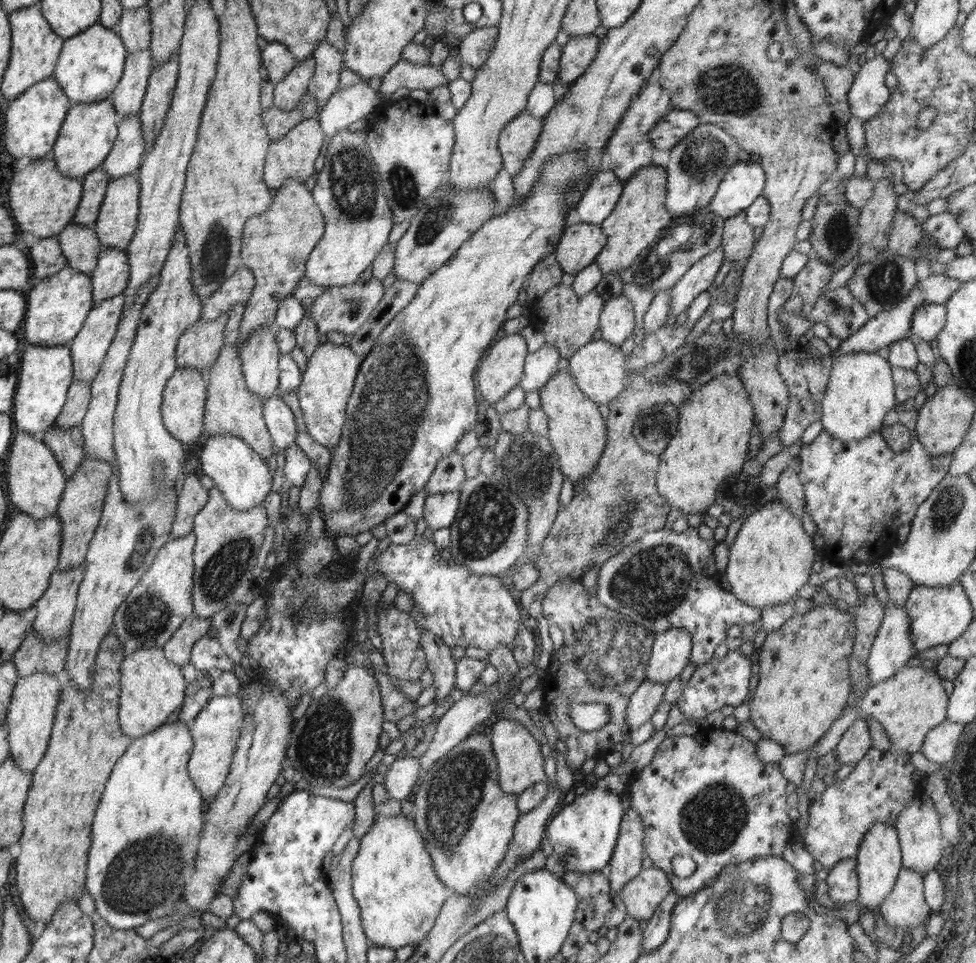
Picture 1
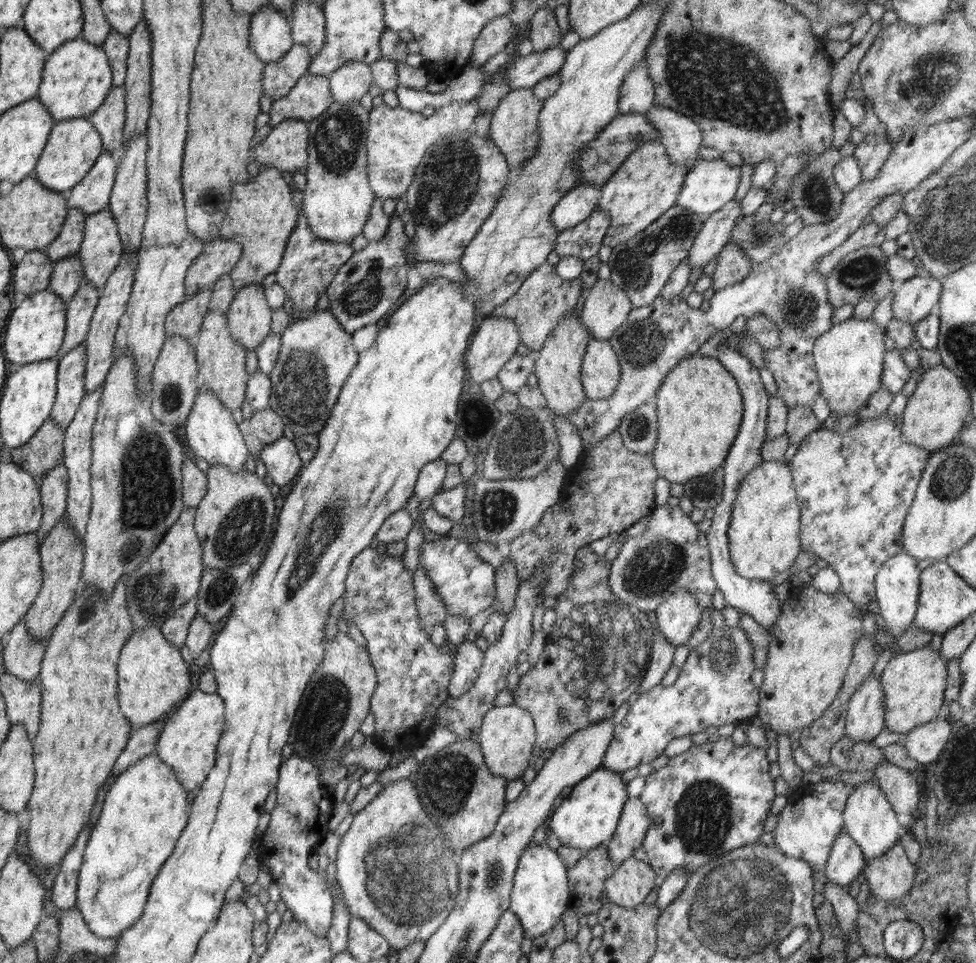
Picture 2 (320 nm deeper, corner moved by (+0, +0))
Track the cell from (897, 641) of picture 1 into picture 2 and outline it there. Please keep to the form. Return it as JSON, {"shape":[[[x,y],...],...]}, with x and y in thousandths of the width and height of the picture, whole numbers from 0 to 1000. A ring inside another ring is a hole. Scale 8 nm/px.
{"shape":[[[928,572],[917,575],[907,582],[897,598],[897,624],[902,628],[902,639],[908,646],[912,659],[919,664],[924,655],[931,653],[936,647],[941,621],[943,620],[943,595],[939,588],[940,582]]]}

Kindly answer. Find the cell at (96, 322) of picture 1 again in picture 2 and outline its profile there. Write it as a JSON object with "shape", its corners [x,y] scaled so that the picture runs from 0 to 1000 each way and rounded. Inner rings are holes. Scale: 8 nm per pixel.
{"shape":[[[82,355],[59,374],[57,415],[51,433],[63,444],[68,444],[73,439],[88,410],[88,373],[87,355]]]}

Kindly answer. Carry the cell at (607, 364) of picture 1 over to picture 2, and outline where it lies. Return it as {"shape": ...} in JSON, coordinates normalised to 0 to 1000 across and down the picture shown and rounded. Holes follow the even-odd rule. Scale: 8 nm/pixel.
{"shape":[[[607,351],[595,380],[595,396],[601,413],[623,413],[633,401],[635,391],[636,382],[627,358],[623,353]]]}

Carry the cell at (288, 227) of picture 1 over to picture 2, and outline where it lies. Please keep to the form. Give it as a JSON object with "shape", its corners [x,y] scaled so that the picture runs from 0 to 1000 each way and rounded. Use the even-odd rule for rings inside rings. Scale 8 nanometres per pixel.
{"shape":[[[272,173],[251,190],[238,192],[236,210],[224,240],[227,248],[244,251],[248,256],[244,276],[235,285],[242,304],[249,297],[267,295],[273,286],[285,280],[295,246],[304,235],[306,218],[288,180],[287,175]]]}

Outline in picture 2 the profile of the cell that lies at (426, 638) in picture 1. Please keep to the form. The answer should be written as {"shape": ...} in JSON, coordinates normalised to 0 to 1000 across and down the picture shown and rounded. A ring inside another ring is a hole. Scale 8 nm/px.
{"shape":[[[430,585],[423,594],[423,612],[428,642],[441,660],[447,648],[453,648],[459,638],[447,617],[448,613],[442,600],[438,598],[435,590]]]}

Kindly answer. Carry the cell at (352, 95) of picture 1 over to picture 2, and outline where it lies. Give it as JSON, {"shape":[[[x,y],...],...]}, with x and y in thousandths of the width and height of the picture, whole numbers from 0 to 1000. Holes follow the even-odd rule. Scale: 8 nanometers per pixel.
{"shape":[[[355,64],[334,79],[344,106],[369,105],[382,86],[380,71],[373,64]]]}

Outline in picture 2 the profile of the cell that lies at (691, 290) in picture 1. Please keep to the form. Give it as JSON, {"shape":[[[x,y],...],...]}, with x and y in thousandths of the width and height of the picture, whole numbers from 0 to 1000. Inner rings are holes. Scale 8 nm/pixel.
{"shape":[[[750,207],[737,219],[723,224],[715,245],[706,260],[705,276],[721,278],[727,270],[738,264],[743,253],[749,249],[749,241],[761,220],[757,211]]]}

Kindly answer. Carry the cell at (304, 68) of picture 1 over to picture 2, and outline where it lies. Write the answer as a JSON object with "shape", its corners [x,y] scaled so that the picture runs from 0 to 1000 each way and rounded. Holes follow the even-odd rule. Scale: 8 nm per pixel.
{"shape":[[[301,45],[285,64],[273,65],[269,73],[269,98],[283,103],[293,100],[303,84],[315,76],[320,60],[314,48]]]}

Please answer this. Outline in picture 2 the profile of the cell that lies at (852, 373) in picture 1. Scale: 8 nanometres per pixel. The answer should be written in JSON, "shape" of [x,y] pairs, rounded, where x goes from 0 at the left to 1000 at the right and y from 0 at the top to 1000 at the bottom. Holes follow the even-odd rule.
{"shape":[[[875,328],[841,347],[834,356],[833,371],[839,390],[841,407],[851,428],[861,432],[878,430],[878,426],[905,401],[903,396],[905,376],[909,367],[906,360],[906,342],[895,331],[883,332]]]}

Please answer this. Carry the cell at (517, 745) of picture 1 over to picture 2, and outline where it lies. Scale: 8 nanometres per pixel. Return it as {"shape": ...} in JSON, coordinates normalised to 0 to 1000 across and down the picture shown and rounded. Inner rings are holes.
{"shape":[[[527,730],[503,735],[494,749],[491,766],[498,795],[506,806],[516,807],[520,811],[533,808],[545,791],[548,752],[545,742]]]}

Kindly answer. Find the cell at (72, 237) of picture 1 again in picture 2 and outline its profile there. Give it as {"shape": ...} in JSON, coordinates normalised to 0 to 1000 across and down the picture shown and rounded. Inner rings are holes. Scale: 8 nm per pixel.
{"shape":[[[79,263],[64,268],[55,275],[48,300],[58,305],[66,315],[72,314],[80,298],[86,294],[85,281],[84,271]]]}

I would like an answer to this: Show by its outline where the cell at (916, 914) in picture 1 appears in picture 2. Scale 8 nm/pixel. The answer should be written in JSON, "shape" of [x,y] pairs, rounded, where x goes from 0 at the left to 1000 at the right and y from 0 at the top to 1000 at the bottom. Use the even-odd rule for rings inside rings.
{"shape":[[[918,873],[908,887],[888,895],[883,912],[889,915],[890,924],[897,931],[919,936],[930,930],[936,919],[936,899],[928,890],[922,873]]]}

